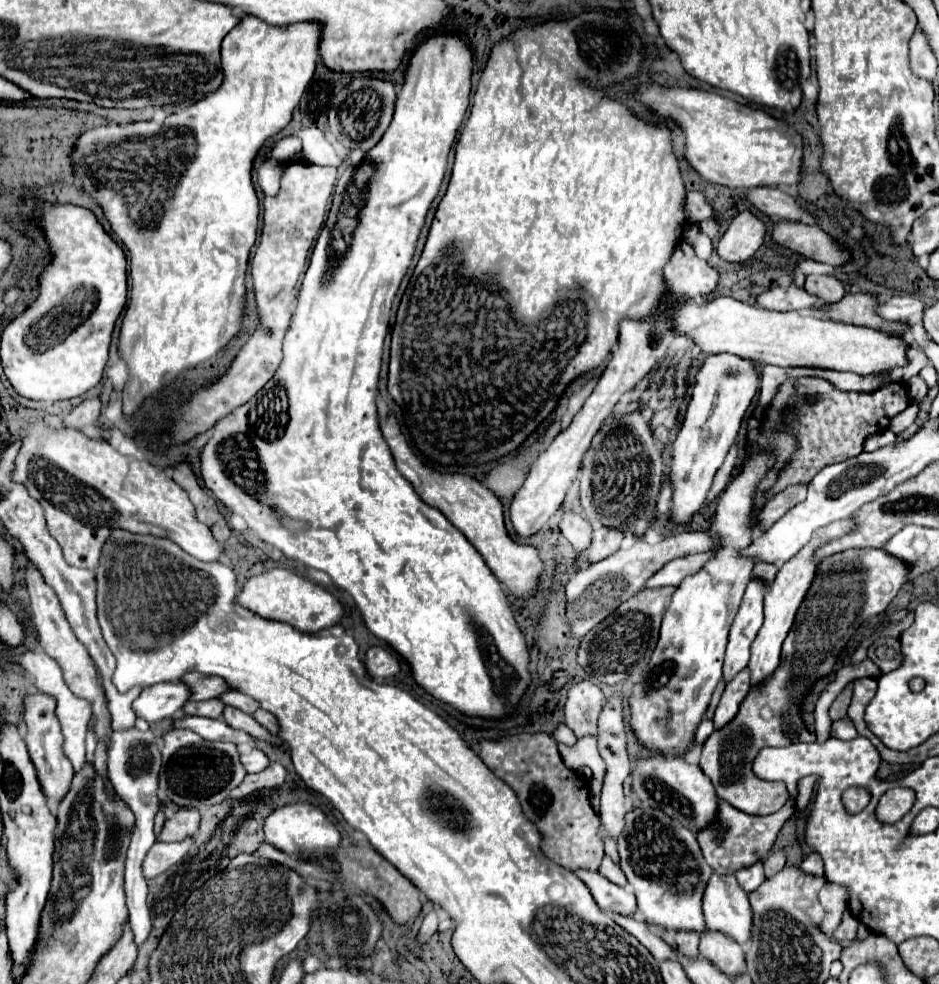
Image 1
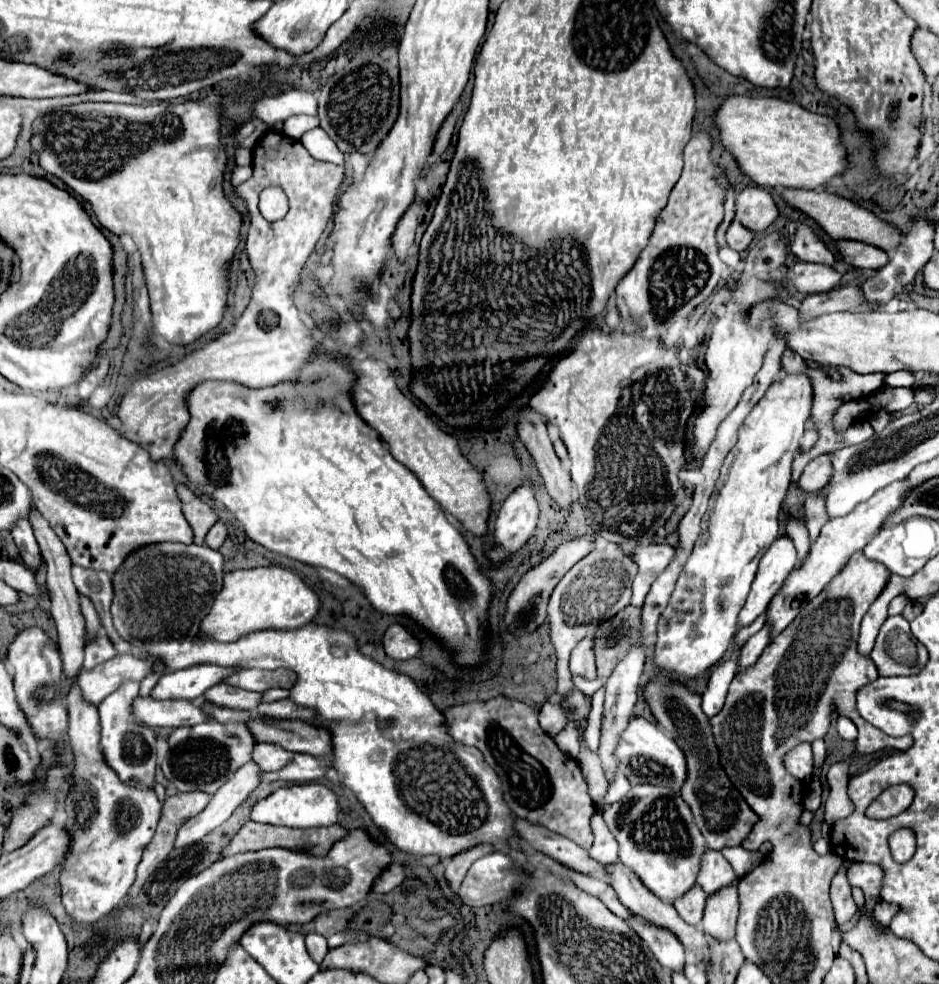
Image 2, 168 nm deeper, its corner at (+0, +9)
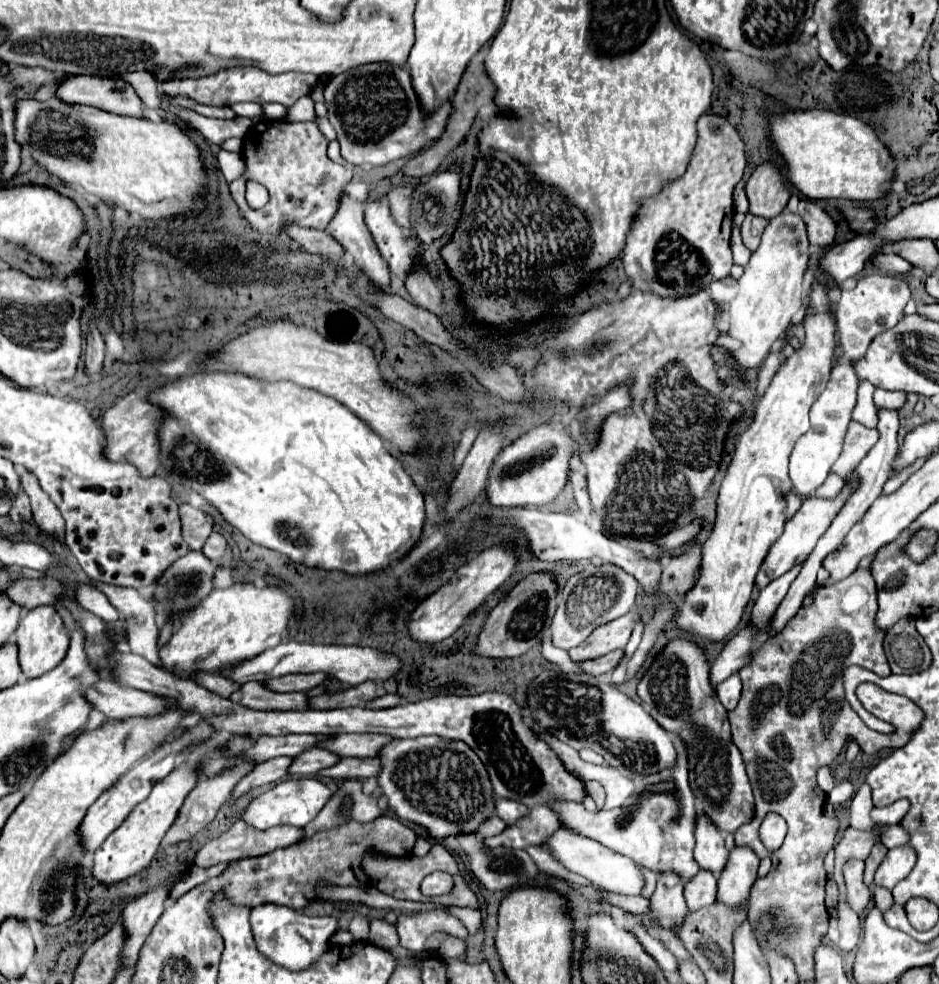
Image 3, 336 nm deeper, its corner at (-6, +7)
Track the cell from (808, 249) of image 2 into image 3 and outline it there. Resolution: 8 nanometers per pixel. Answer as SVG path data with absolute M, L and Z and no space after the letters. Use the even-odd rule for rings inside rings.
M801 201L799 217L805 221L807 237L811 245L817 245L821 249L827 249L833 245L835 223L821 207L817 207L813 201Z

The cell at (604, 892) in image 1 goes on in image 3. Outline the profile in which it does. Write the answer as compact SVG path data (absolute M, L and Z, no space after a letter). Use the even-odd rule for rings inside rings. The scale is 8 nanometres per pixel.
M497 799L497 817L503 819L507 825L515 825L517 821L529 815L529 807L509 799Z

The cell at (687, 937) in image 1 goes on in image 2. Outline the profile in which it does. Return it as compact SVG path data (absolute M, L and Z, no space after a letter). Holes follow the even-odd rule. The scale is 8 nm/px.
M693 885L689 893L685 893L685 897L679 897L679 901L673 901L673 907L677 909L683 921L687 921L689 925L699 925L703 919L705 899L707 895L703 893L703 889L699 889L699 885Z

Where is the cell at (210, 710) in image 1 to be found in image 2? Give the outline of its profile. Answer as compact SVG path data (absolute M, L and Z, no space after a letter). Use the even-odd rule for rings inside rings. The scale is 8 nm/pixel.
M215 685L211 687L203 699L209 701L211 705L223 705L223 707L233 707L233 709L257 709L261 703L261 693L251 693L239 687L231 685Z

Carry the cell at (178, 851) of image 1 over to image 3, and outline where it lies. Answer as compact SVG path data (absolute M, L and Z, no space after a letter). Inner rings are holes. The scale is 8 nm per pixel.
M277 757L277 759L269 759L265 763L259 763L249 775L245 775L233 789L231 797L237 799L237 797L243 797L249 789L255 789L259 785L265 785L265 783L275 783L279 779L283 779L287 775L287 767L289 767L289 761L291 757Z

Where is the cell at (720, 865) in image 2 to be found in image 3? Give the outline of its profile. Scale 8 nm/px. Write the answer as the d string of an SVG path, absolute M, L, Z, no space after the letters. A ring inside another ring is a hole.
M701 813L697 817L695 839L697 839L695 859L699 867L705 871L711 871L713 875L721 875L721 871L729 861L729 851L723 845L725 835L721 835L721 831L717 831Z

